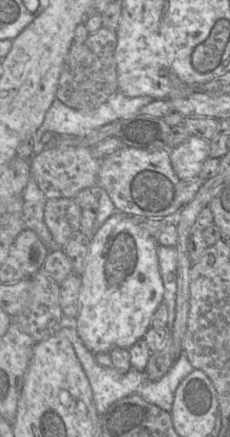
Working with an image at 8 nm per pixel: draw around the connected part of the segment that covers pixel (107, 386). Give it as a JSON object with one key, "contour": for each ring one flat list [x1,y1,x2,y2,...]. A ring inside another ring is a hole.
{"contour":[[66,319,66,323,72,326,69,339,89,380,98,414,104,413,117,400,138,393,138,389,147,379,145,371,131,367,123,374,114,367,100,366,95,355,79,337,75,328,76,319]]}

